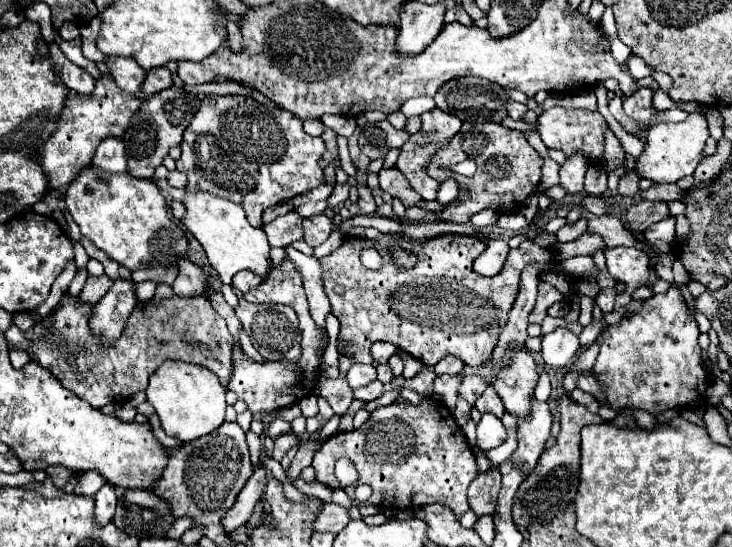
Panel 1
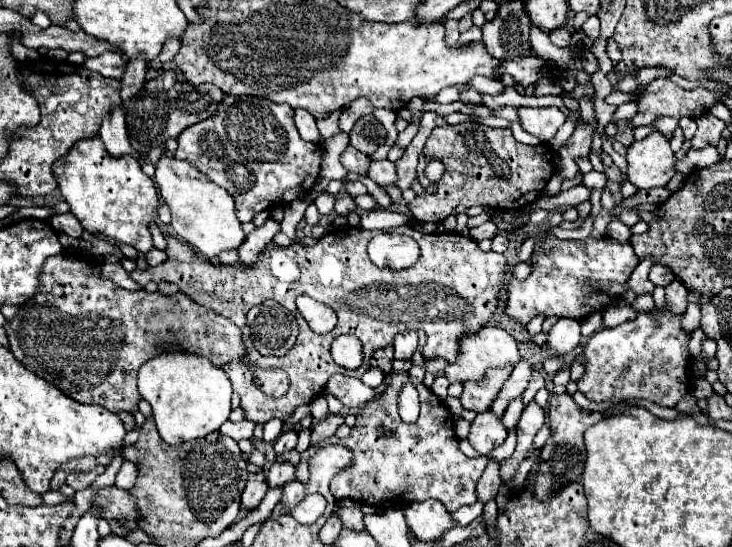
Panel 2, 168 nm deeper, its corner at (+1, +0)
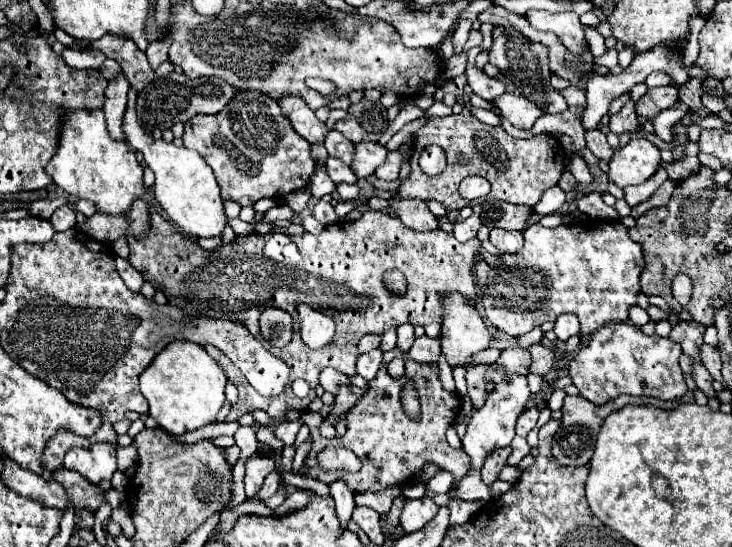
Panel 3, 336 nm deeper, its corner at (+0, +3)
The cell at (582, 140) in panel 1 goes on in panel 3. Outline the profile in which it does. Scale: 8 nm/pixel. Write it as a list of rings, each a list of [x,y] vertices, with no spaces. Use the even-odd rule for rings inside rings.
[[[505,93],[493,105],[517,129],[531,129],[535,125],[535,121],[541,115],[545,115],[545,111],[539,109],[533,101],[529,101],[521,95],[513,95],[513,93]]]

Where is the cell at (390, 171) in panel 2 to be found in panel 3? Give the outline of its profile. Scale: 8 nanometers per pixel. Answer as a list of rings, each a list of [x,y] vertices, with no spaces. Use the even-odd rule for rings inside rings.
[[[363,143],[355,145],[355,159],[351,163],[351,169],[355,171],[357,177],[371,177],[379,165],[385,163],[387,159],[387,149],[379,143]]]

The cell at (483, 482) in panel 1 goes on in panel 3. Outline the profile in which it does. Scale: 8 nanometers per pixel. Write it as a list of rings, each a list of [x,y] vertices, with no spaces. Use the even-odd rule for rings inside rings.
[[[503,447],[503,449],[497,449],[493,451],[487,459],[485,459],[485,465],[481,469],[481,477],[483,477],[483,483],[487,485],[493,485],[499,477],[499,471],[501,467],[507,463],[507,457],[511,453],[511,447]]]

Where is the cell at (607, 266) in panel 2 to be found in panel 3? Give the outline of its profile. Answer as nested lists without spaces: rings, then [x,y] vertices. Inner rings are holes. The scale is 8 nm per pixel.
[[[583,219],[571,225],[559,225],[547,229],[539,223],[525,229],[525,245],[517,253],[505,253],[499,257],[497,265],[487,265],[485,261],[475,263],[475,281],[481,291],[481,305],[485,307],[487,321],[505,331],[507,335],[519,337],[531,331],[535,325],[545,321],[555,321],[561,313],[577,315],[583,331],[583,339],[589,339],[599,327],[607,323],[619,323],[627,319],[627,309],[635,305],[635,295],[641,291],[639,275],[643,265],[641,247],[631,241],[629,231],[619,221],[597,221]]]

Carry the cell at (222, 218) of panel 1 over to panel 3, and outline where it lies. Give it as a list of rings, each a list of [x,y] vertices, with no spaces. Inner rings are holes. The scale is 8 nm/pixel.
[[[129,89],[129,103],[127,103],[125,119],[123,119],[123,129],[125,129],[125,137],[127,137],[129,145],[135,151],[143,153],[145,163],[155,173],[155,185],[153,185],[155,199],[165,209],[169,219],[183,233],[191,235],[193,239],[219,237],[223,233],[223,229],[227,227],[227,215],[225,215],[221,189],[217,185],[217,179],[215,179],[211,167],[199,157],[199,153],[189,151],[185,147],[175,147],[173,143],[165,143],[161,139],[155,141],[149,133],[145,133],[135,117],[135,109],[133,109],[135,97],[137,97],[137,93],[131,93],[131,89]]]

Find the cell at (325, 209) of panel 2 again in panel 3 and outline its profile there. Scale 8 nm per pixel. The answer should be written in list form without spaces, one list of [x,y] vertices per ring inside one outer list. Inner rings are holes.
[[[323,199],[315,203],[315,207],[313,207],[313,217],[315,217],[317,221],[325,223],[325,225],[331,225],[331,223],[337,221],[337,213],[335,213],[333,205],[327,203],[327,201],[323,201]]]

